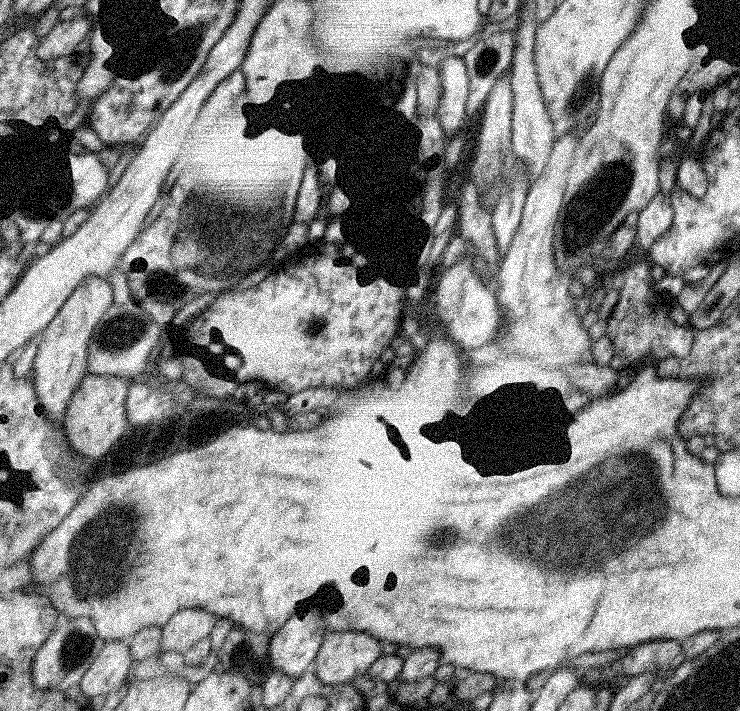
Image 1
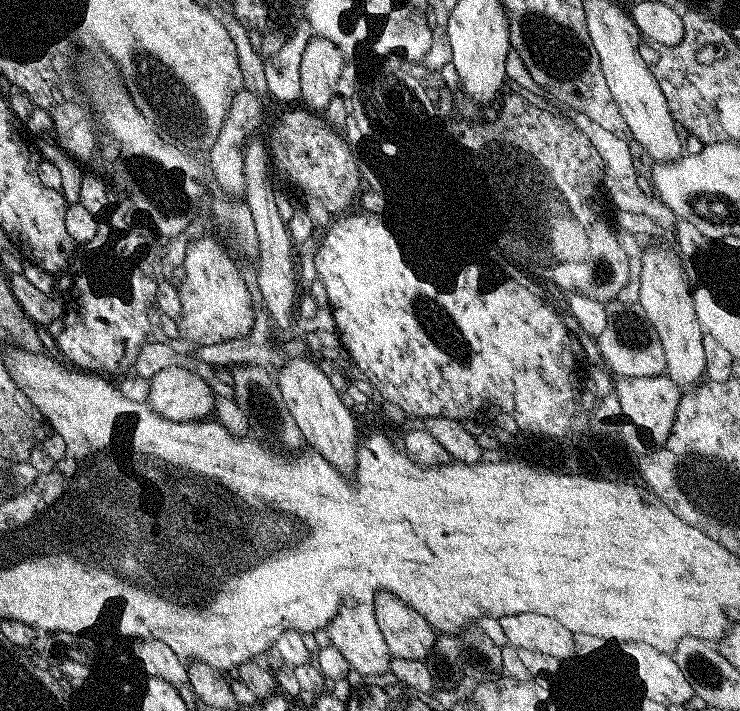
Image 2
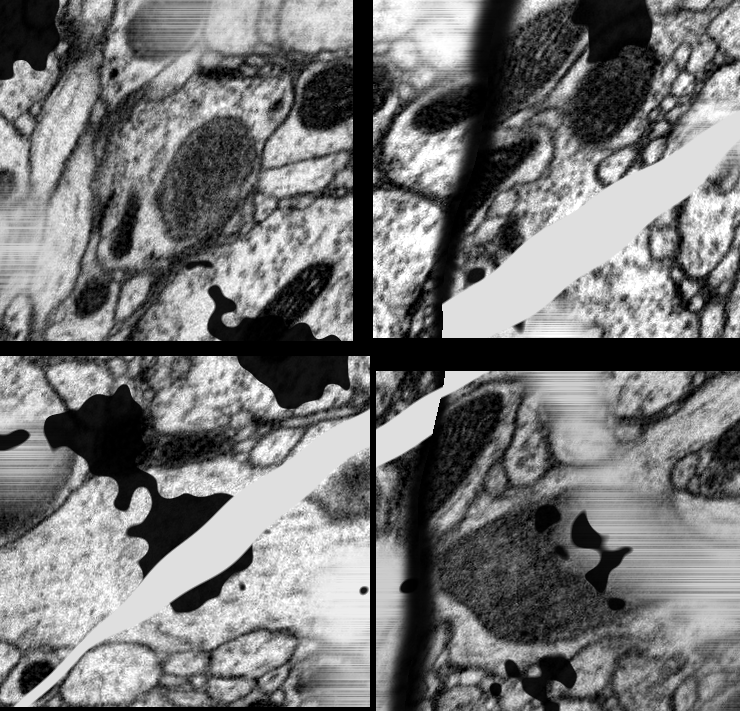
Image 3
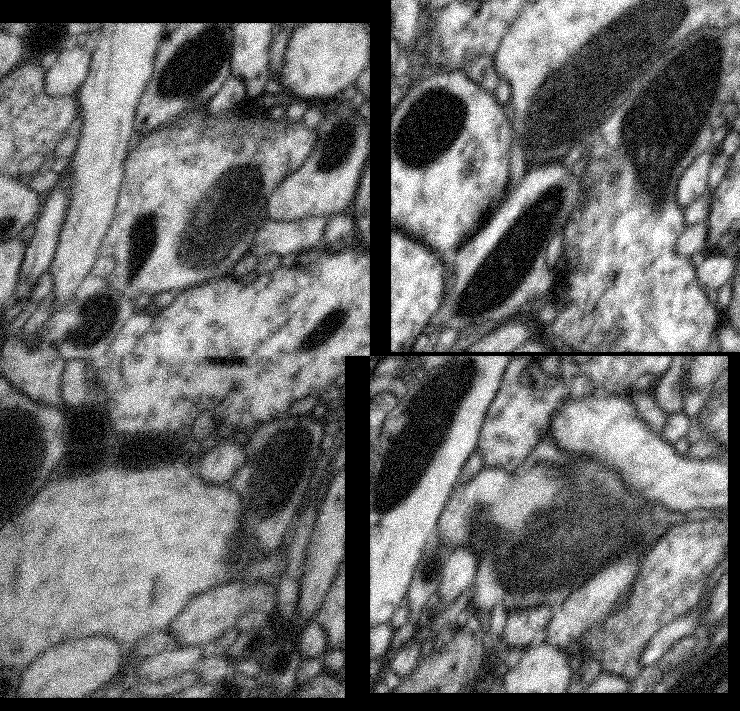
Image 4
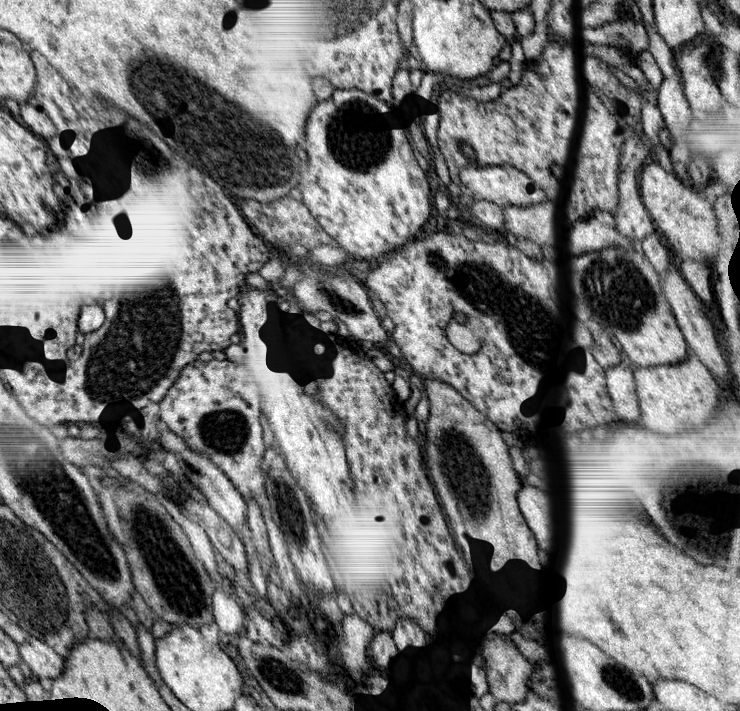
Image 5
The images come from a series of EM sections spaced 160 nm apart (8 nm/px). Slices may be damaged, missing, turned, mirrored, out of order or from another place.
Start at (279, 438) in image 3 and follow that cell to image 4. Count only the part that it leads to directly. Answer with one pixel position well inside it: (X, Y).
(217, 466)

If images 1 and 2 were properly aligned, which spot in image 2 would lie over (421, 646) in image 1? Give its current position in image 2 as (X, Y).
(300, 637)

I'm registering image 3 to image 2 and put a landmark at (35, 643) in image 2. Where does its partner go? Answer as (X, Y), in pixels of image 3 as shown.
(712, 677)

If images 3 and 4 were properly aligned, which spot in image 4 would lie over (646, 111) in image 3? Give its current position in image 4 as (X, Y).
(714, 113)

